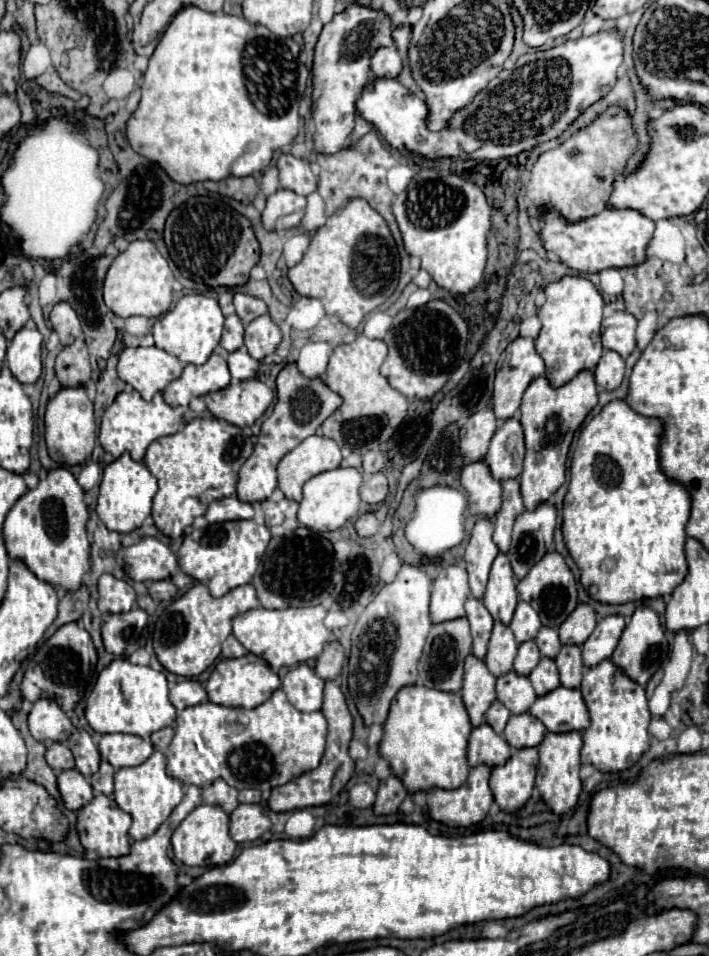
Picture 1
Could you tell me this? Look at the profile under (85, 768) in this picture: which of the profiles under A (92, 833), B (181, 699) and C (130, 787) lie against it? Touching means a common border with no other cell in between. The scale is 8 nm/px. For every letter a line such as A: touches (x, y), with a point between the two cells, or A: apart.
A: apart
B: apart
C: apart

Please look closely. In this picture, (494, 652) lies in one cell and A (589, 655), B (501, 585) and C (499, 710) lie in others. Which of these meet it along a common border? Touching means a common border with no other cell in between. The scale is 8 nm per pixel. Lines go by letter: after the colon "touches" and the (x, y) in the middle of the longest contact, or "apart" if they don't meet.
A: apart
B: touches (502, 621)
C: apart

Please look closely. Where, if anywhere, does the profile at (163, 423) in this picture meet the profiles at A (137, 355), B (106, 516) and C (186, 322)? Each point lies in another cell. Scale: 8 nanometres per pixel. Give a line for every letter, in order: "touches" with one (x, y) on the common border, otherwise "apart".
A: touches (142, 396)
B: touches (130, 457)
C: apart

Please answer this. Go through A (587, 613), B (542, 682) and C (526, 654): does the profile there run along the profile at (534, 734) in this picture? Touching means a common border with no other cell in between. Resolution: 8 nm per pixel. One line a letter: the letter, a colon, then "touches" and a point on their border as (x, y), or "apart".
A: apart
B: apart
C: apart

